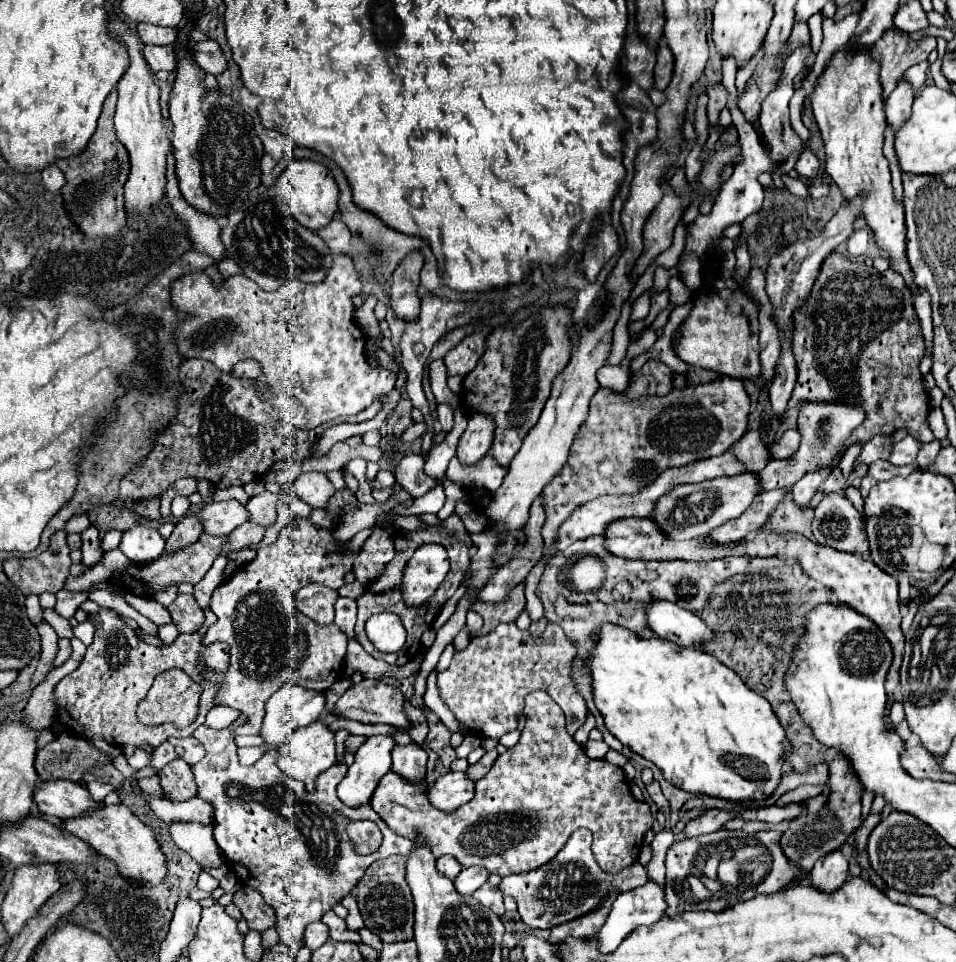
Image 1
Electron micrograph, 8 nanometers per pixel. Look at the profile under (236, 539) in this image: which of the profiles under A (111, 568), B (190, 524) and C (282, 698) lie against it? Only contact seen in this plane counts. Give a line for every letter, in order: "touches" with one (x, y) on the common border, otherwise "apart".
A: touches (222, 546)
B: apart
C: apart

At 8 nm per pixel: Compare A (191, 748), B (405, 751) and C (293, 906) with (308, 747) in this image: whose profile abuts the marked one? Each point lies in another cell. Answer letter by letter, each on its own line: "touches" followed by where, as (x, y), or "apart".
A: apart
B: apart
C: touches (295, 778)

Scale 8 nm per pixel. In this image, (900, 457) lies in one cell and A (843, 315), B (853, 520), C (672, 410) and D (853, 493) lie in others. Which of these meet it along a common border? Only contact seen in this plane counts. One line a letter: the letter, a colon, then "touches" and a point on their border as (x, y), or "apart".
A: touches (915, 438)
B: apart
C: apart
D: apart

